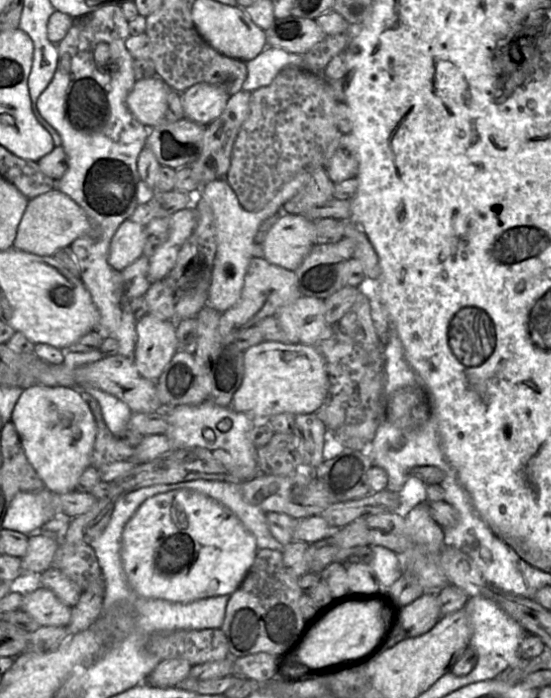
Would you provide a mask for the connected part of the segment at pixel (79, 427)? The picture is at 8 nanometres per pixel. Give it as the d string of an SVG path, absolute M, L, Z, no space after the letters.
M33 385L24 389L11 415L26 457L46 489L57 494L75 490L83 471L91 466L97 434L88 403L73 388Z

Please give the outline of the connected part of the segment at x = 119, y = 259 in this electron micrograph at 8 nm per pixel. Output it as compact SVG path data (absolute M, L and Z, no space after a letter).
M130 219L125 220L112 237L109 248L109 264L114 269L122 271L143 256L145 242L145 226Z

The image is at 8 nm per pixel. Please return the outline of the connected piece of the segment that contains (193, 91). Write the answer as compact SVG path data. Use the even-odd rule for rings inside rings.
M200 82L181 93L185 118L208 125L224 111L230 95L222 88Z

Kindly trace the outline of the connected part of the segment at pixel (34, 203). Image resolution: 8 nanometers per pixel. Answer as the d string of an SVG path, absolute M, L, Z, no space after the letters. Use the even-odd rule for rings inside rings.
M52 189L45 194L29 200L19 223L13 247L38 256L53 256L57 250L70 246L79 237L90 237L91 239L99 240L101 236L101 229L90 222L83 209L77 203L63 192Z

